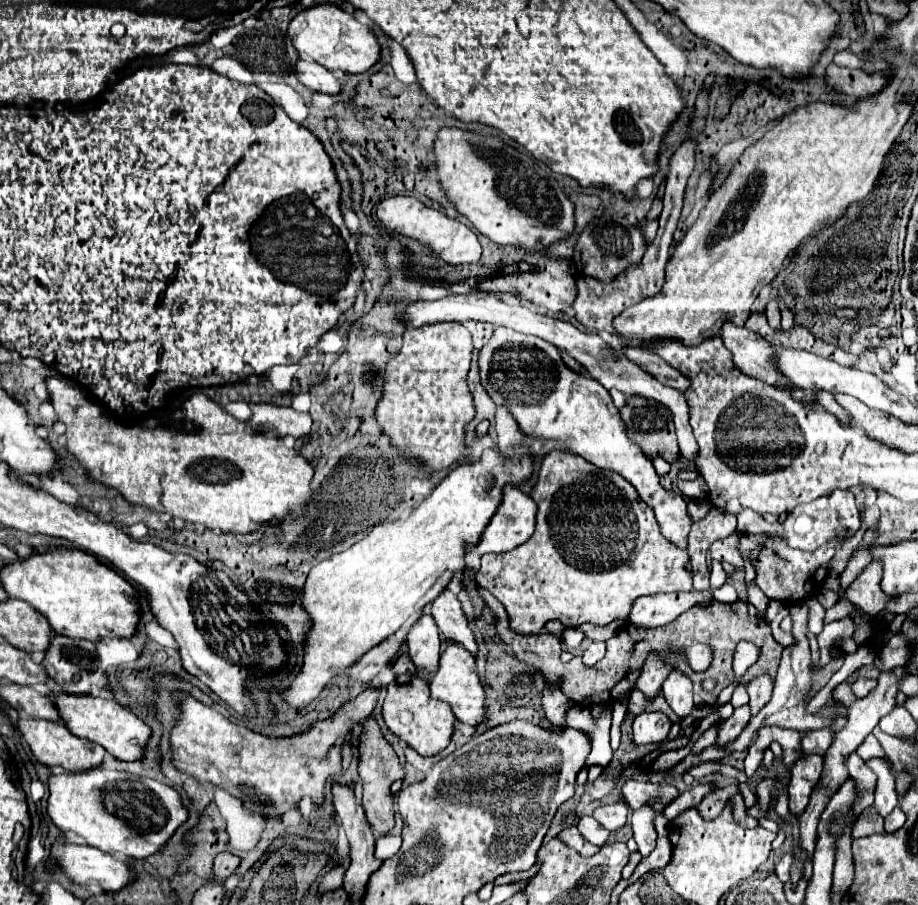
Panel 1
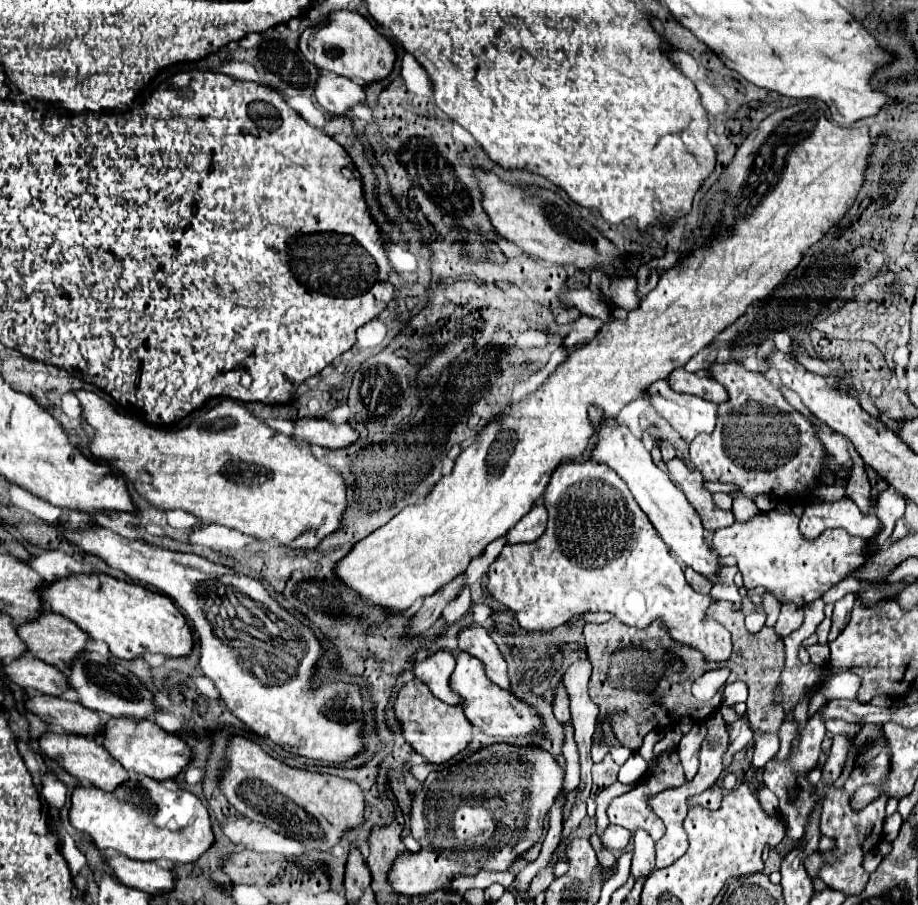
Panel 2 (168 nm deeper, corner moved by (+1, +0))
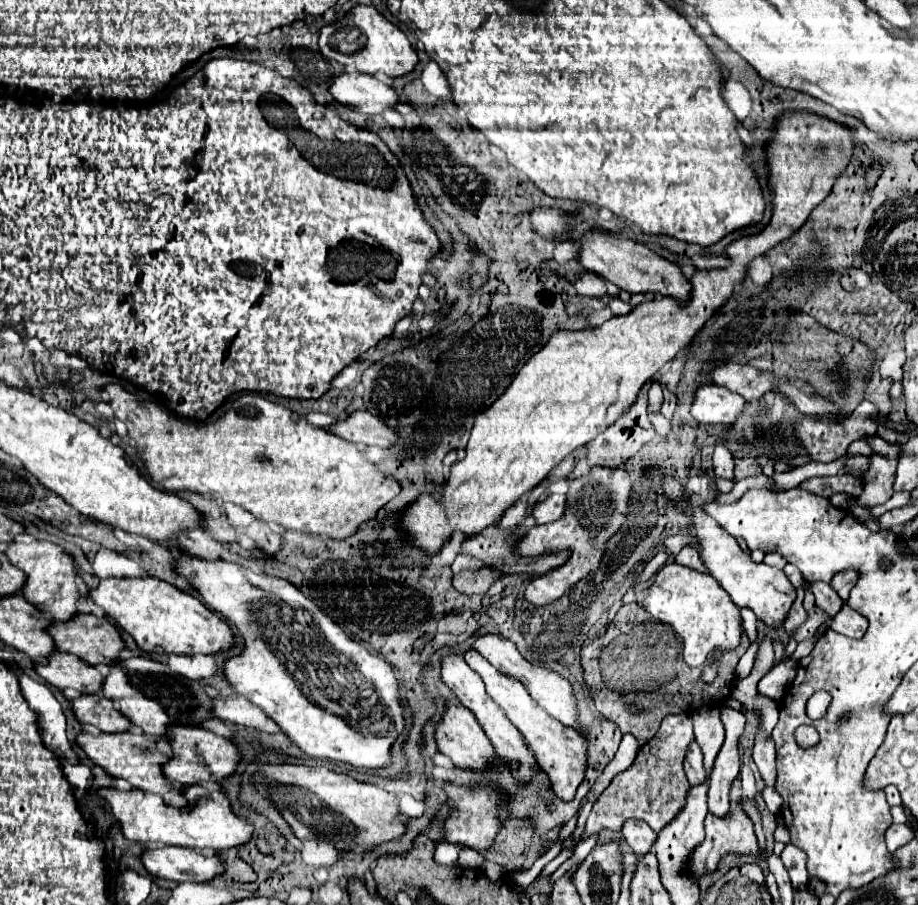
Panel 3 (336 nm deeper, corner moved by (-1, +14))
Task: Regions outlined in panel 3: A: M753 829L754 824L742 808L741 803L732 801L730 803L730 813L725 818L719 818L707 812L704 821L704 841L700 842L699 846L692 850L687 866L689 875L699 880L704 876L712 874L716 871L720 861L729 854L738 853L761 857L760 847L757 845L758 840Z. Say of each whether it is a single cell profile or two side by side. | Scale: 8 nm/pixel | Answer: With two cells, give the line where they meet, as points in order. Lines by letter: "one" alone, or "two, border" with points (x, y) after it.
A: one

